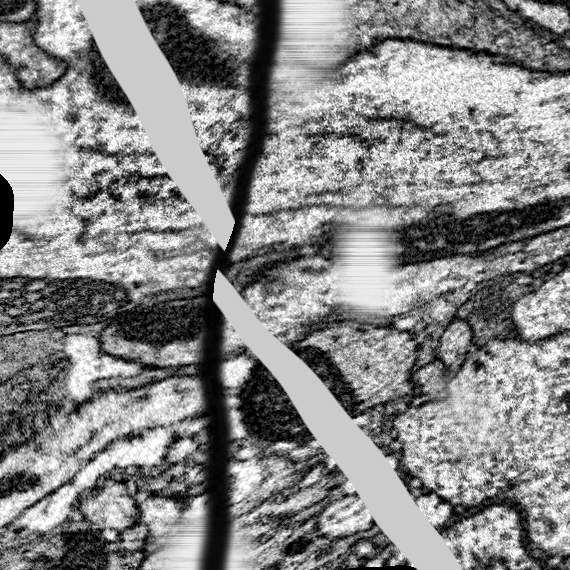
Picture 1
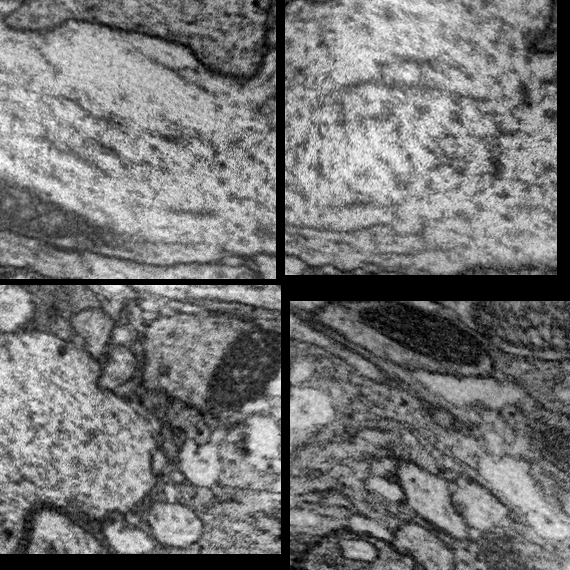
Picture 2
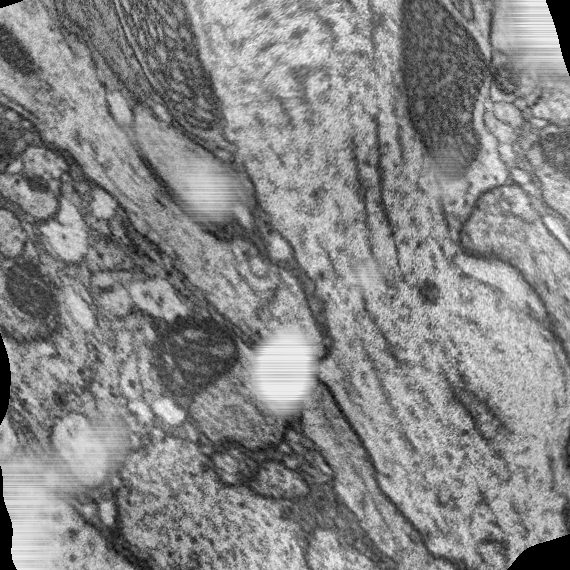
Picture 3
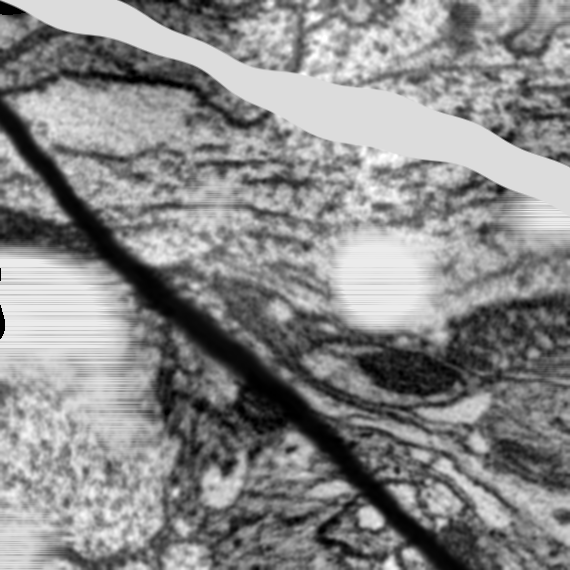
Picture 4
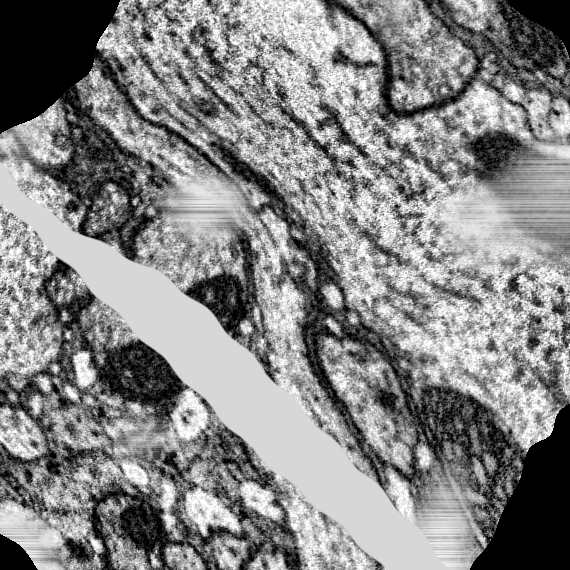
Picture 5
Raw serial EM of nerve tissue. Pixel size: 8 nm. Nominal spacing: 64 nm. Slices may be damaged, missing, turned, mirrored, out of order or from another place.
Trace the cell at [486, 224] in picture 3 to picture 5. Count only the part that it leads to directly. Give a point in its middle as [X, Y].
[430, 67]

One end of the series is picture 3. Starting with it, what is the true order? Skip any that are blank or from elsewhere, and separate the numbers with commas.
3, 5, 1, 4, 2

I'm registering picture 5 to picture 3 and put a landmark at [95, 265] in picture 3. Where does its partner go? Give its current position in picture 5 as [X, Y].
[189, 476]

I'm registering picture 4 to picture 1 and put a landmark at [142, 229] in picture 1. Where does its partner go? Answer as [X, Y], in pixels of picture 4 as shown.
[438, 238]

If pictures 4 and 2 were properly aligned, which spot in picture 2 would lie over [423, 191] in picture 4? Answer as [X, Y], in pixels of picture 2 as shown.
[424, 156]

